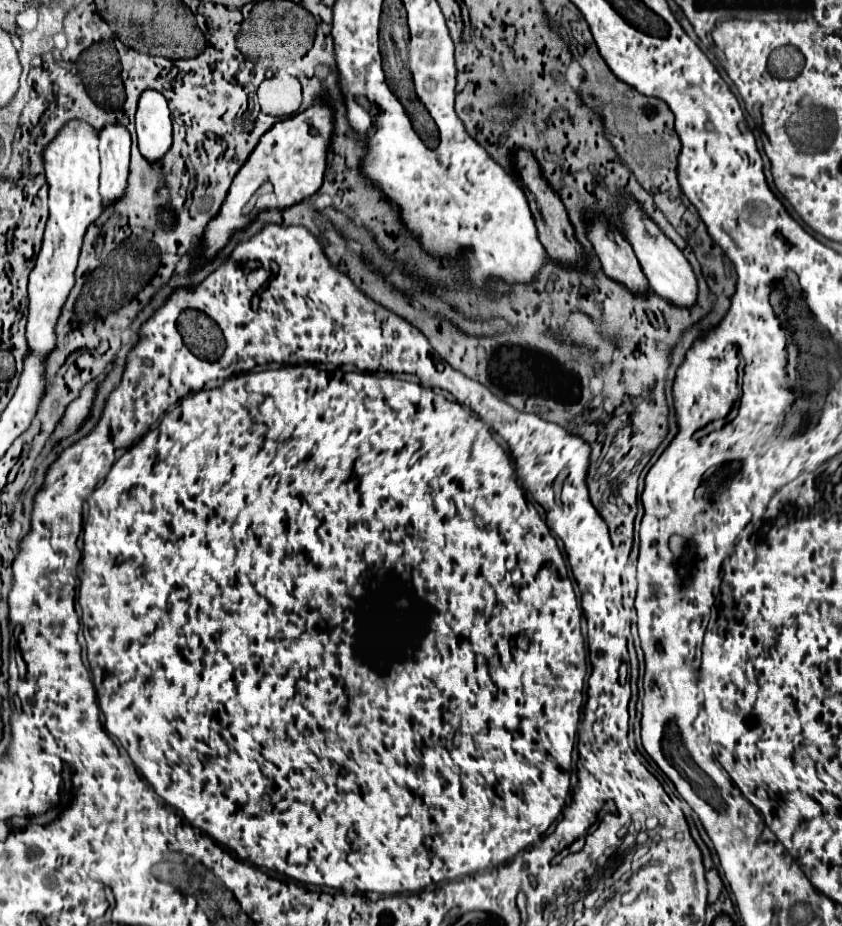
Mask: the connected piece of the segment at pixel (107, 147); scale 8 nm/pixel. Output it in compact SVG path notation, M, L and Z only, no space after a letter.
M108 125L100 133L100 195L102 205L114 205L128 185L130 133L122 125Z

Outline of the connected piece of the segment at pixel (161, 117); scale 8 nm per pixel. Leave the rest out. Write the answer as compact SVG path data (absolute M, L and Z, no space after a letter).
M144 91L136 111L138 149L150 163L160 161L172 145L172 119L162 93Z

